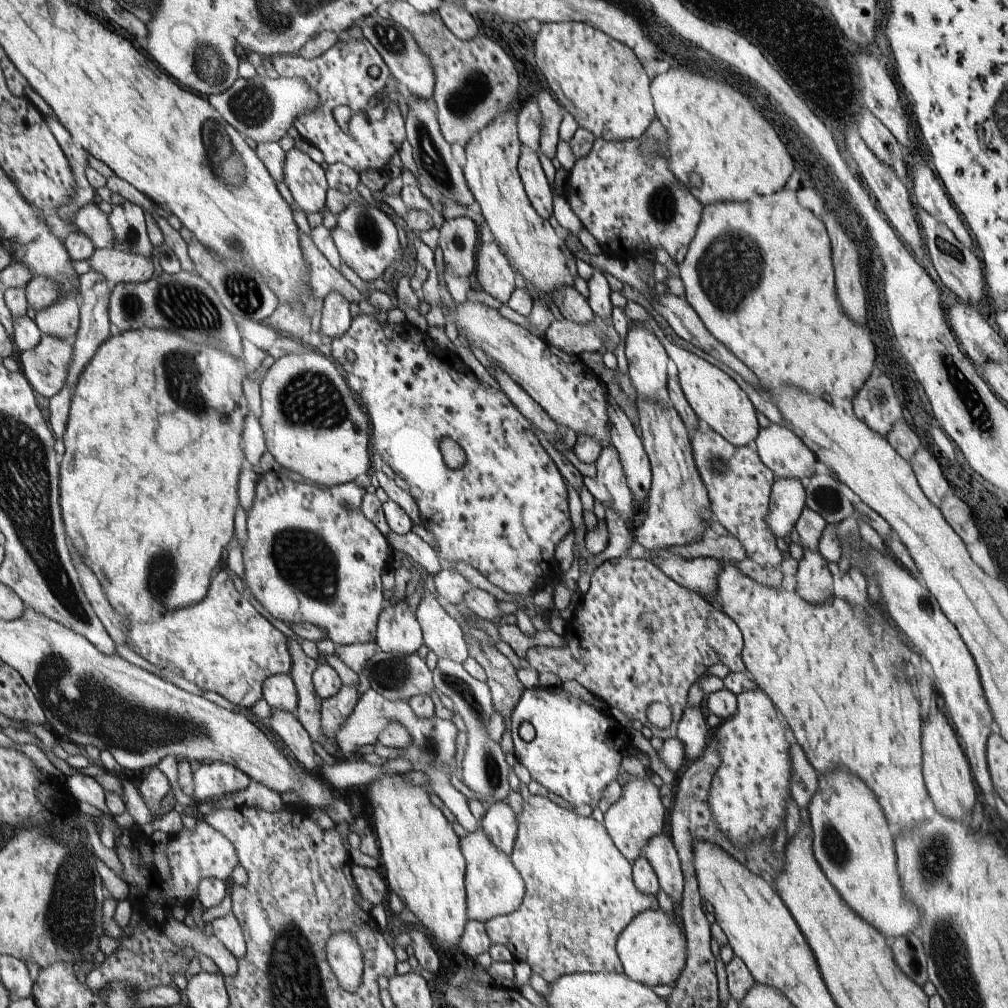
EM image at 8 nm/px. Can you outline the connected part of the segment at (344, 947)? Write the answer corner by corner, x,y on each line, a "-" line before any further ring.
336,933
327,940
327,961
340,986
353,993
362,982
363,952
350,933

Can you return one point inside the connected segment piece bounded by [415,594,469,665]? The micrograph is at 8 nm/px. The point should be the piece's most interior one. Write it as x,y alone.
442,634

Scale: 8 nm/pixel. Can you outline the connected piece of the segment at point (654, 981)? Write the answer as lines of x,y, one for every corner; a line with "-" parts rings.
650,909
634,917
632,922
620,933
615,957
620,960
623,972
633,981
647,987
664,985
673,986
687,963
687,936
679,911
673,910
670,916
664,910

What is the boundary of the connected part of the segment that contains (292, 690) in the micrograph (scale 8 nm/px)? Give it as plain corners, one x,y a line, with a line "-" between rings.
275,674
265,681
264,700
269,708
282,709
283,711
295,712
298,706
297,690
289,674

